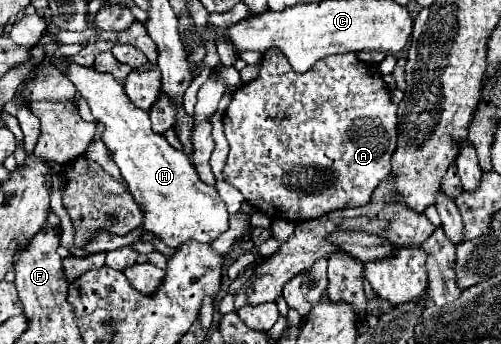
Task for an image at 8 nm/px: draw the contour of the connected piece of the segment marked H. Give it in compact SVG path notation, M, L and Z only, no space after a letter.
M69 60L61 74L75 84L79 98L89 104L93 118L105 126L101 140L107 146L111 160L119 166L131 196L141 204L145 212L143 228L147 232L159 236L167 246L177 248L189 238L197 242L213 242L229 228L227 208L217 190L199 180L193 164L181 150L175 150L163 134L153 132L149 112L133 106L123 86L113 76Z

